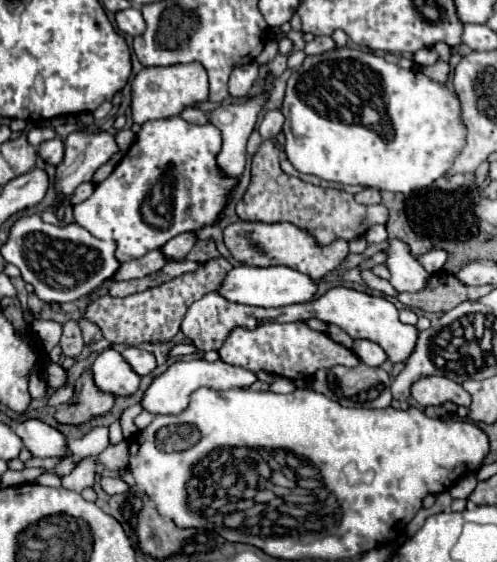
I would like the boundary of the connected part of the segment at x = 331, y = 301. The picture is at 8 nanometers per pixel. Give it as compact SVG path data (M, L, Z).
M333 287L323 297L299 305L299 321L307 321L309 317L317 317L325 323L339 325L353 339L363 337L363 339L379 343L393 363L405 363L409 359L409 355L415 349L417 335L419 335L415 325L405 325L399 321L399 311L391 301L383 297L359 293L347 287Z

